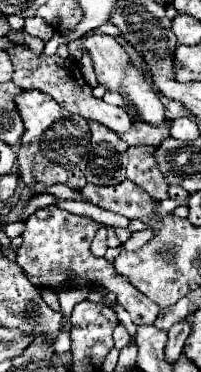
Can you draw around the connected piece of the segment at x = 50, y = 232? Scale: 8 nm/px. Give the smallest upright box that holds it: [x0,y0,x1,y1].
[16,204,160,326]

